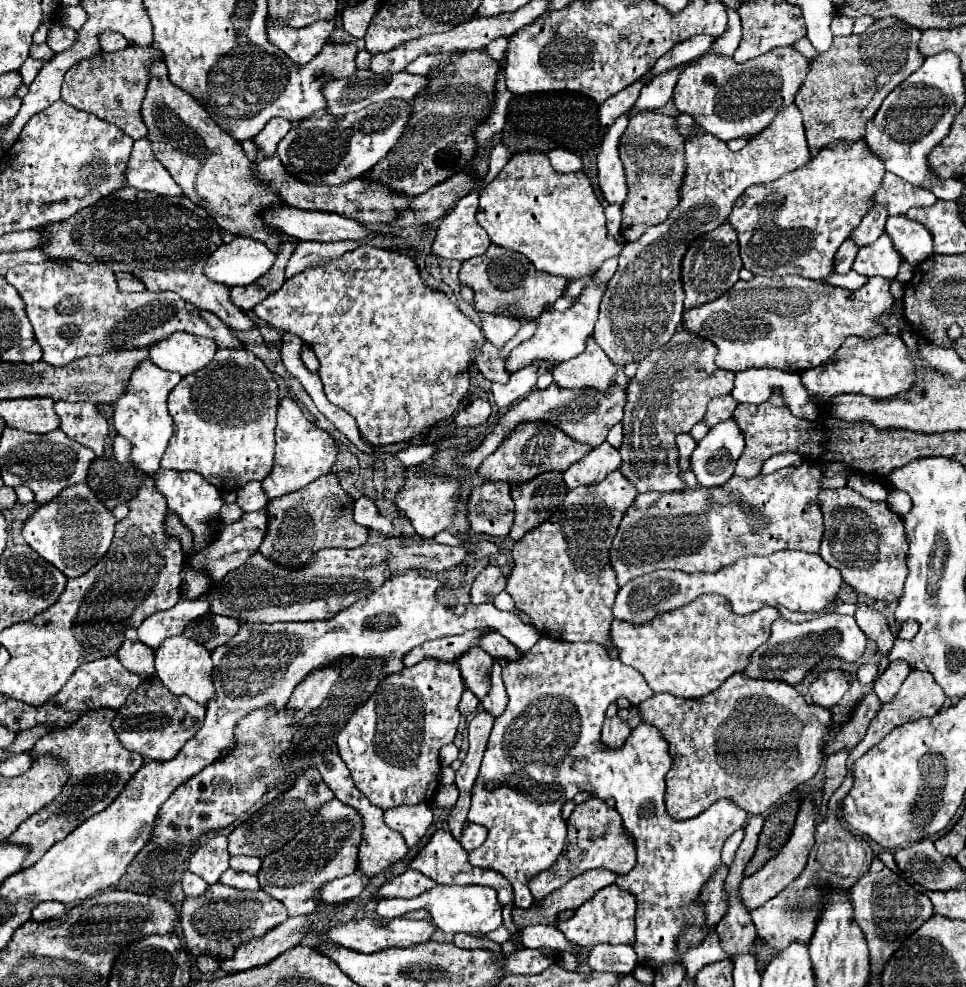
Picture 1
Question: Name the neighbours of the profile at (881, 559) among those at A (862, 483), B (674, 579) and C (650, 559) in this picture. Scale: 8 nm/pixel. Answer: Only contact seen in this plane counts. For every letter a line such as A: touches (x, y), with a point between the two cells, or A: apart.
A: touches (864, 496)
B: touches (832, 566)
C: touches (822, 513)

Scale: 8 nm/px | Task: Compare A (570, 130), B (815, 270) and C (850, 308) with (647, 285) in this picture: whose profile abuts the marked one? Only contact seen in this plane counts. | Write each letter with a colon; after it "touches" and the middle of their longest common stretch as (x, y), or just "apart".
A: apart
B: touches (765, 182)
C: touches (681, 319)

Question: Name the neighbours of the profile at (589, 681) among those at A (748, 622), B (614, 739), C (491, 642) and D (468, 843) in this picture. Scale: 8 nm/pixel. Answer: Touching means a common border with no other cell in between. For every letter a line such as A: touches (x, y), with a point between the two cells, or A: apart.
A: touches (637, 671)
B: touches (604, 743)
C: touches (515, 659)
D: touches (485, 836)

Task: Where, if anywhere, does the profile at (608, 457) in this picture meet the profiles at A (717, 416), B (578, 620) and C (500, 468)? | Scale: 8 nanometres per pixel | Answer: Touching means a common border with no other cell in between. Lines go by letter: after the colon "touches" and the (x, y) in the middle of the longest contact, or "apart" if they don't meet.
A: apart
B: touches (594, 482)
C: touches (577, 460)

